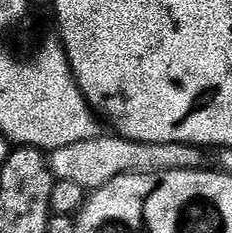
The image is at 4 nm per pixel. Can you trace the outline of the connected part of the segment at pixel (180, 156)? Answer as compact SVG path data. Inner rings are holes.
M114 132L100 133L89 140L77 140L66 148L57 148L47 154L47 163L56 181L69 181L81 186L86 192L100 190L105 184L126 174L149 176L157 172L201 170L208 165L202 149L189 144L145 144L137 140L120 138Z

